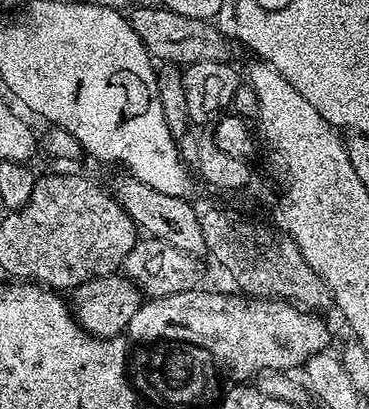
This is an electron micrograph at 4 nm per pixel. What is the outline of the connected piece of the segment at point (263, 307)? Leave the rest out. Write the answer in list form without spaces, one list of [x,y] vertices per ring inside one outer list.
[[[196,289],[185,293],[173,293],[169,297],[147,299],[137,313],[129,320],[125,335],[132,344],[155,343],[192,343],[205,349],[213,357],[215,366],[219,368],[224,380],[251,381],[262,371],[294,372],[294,367],[302,368],[319,351],[328,350],[331,331],[322,319],[322,314],[311,309],[296,307],[290,301],[282,299],[256,299],[244,297],[242,294],[222,295],[219,291],[203,291]]]

